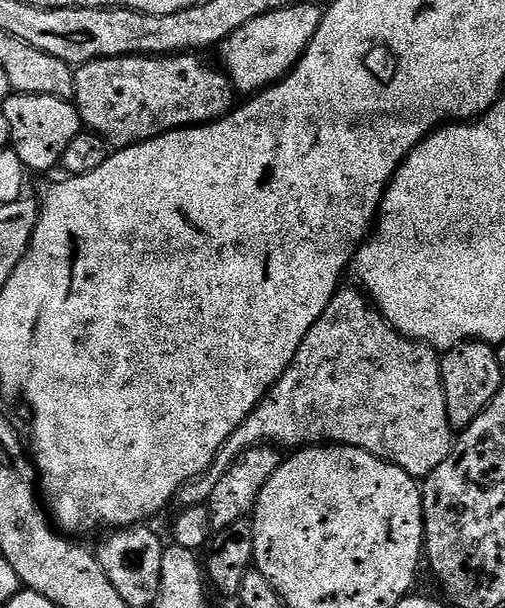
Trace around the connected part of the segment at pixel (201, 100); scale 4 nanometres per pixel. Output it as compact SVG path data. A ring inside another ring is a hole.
M197 52L175 53L161 57L109 57L103 61L89 61L74 69L74 106L83 126L91 133L99 133L111 146L126 149L156 139L168 131L187 129L190 125L206 125L225 117L235 108L236 90L221 68L202 65Z

